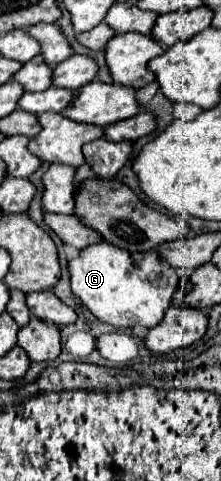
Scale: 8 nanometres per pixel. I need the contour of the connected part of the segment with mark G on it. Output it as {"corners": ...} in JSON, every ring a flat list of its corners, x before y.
{"corners":[[98,242,80,250,80,254,68,262,68,268,72,294,100,322,116,328,132,328,134,324,144,328,156,326,180,284,180,274,162,264,156,250,130,254,106,242]]}

